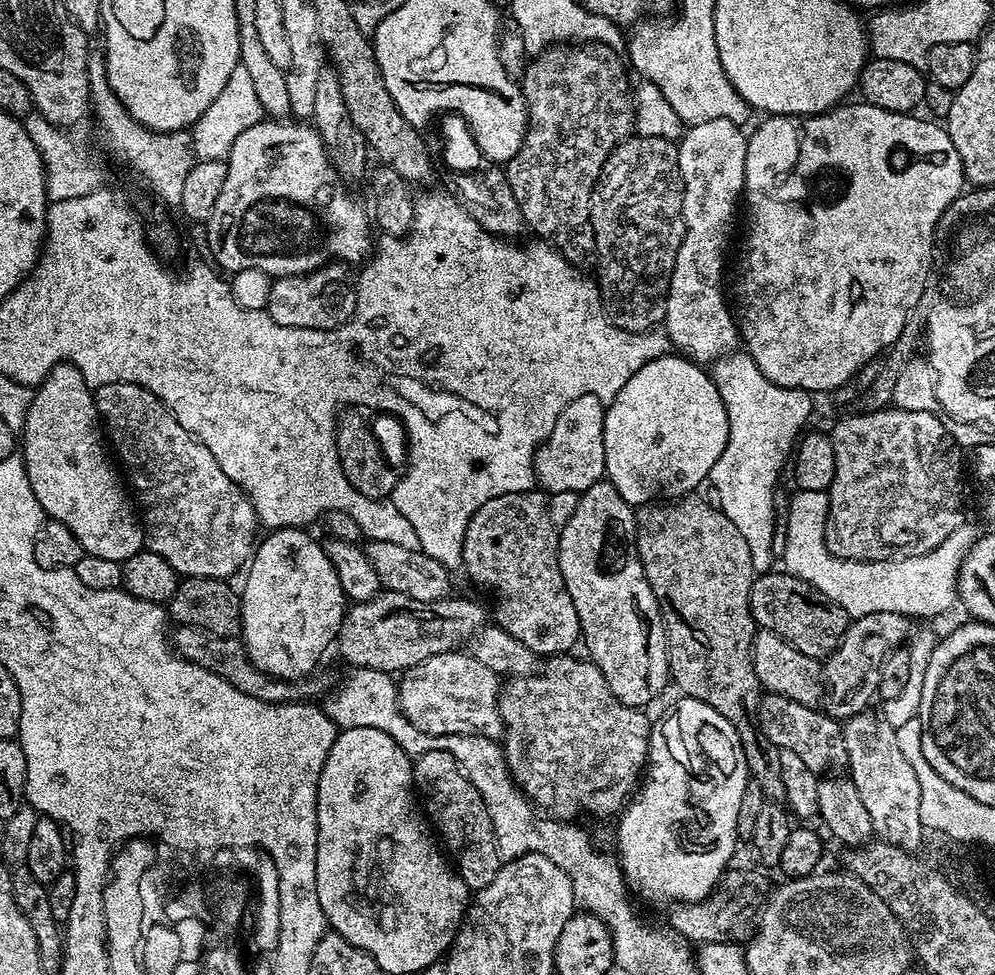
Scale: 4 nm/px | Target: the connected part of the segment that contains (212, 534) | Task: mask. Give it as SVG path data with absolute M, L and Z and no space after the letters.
M122 382L104 384L95 389L94 395L96 415L110 437L110 448L115 459L121 465L124 463L126 467L133 468L130 488L142 505L142 527L147 551L162 554L162 558L166 558L166 562L170 562L170 566L174 566L174 570L184 578L201 576L228 580L240 567L241 571L251 561L258 543L258 521L252 497L247 496L233 480L226 478L226 474L222 474L222 466L218 466L214 454L210 454L201 440L187 432L176 421L171 410L150 390Z

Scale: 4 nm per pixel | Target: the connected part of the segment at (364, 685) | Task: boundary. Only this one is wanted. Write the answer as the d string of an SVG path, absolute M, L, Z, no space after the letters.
M358 668L353 669L350 674L344 686L338 686L329 695L330 700L324 704L327 716L337 729L344 731L356 729L358 726L380 729L383 733L389 734L390 738L394 738L410 758L436 752L436 736L418 730L401 710L399 685L391 673L373 668Z

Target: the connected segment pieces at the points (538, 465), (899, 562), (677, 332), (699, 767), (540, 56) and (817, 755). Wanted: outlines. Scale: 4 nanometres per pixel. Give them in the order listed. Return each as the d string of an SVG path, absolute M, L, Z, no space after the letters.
M594 394L574 398L558 414L550 434L536 449L534 467L536 484L546 492L585 492L605 479L604 470L604 409L605 401Z
M796 490L791 493L788 509L790 518L786 526L786 554L782 561L783 571L791 576L804 580L811 588L816 588L828 600L833 600L842 606L845 617L855 618L866 614L902 614L909 618L915 616L940 616L948 612L958 600L956 583L960 567L964 561L964 553L976 545L978 532L971 528L968 522L961 524L942 546L930 550L921 556L902 556L890 560L846 560L842 556L833 556L832 551L824 541L824 523L828 521L828 494L827 491Z
M714 118L710 122L691 125L678 141L678 162L684 183L684 237L678 258L674 262L674 274L670 278L662 328L667 332L673 349L697 362L715 362L720 357L729 355L738 344L738 325L726 299L726 284L724 288L724 255L728 252L728 231L732 228L732 215L744 194L748 145L748 136L744 130L741 125L726 118Z
M692 696L680 698L657 724L655 721L651 725L646 775L619 817L618 863L629 889L637 897L657 900L665 906L705 900L733 863L732 855L738 843L738 806L742 806L742 794L746 794L749 779L746 754L742 754L734 726L730 726L714 706L706 706L706 702Z
M565 42L562 44L553 44L550 48L544 48L541 52L535 53L531 57L532 60L524 68L524 80L519 81L520 89L524 92L524 98L528 101L528 129L524 131L522 138L522 146L518 150L518 154L514 154L514 158L509 160L506 165L508 171L508 180L506 187L512 191L514 198L520 207L520 214L525 225L529 224L533 228L535 235L539 239L549 243L553 248L562 253L567 260L571 260L573 264L583 265L583 260L591 257L595 250L595 238L591 228L590 216L590 198L591 192L594 190L595 183L598 182L602 166L606 162L606 158L610 158L610 154L624 141L627 136L633 135L636 126L636 105L634 103L634 88L630 83L628 85L628 72L626 60L617 49L612 48L609 44L594 44L591 42Z
M768 694L760 701L760 725L762 734L766 734L776 748L794 750L794 754L798 754L812 772L824 774L827 768L845 763L844 730L841 721L816 710L811 704L799 704L785 696Z

